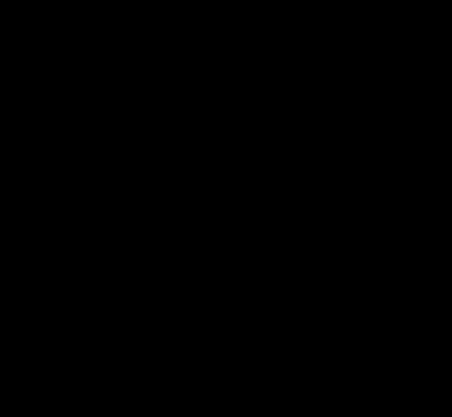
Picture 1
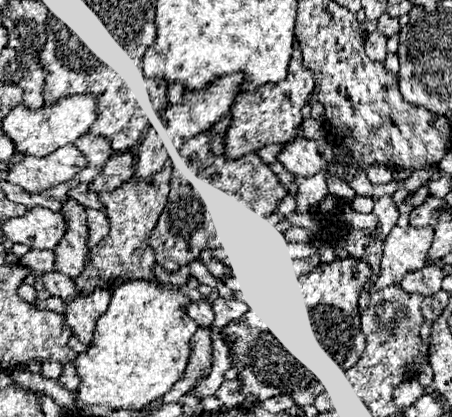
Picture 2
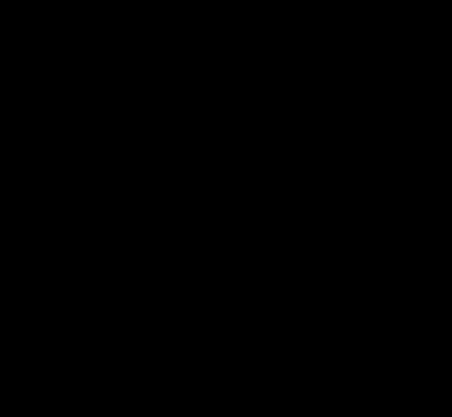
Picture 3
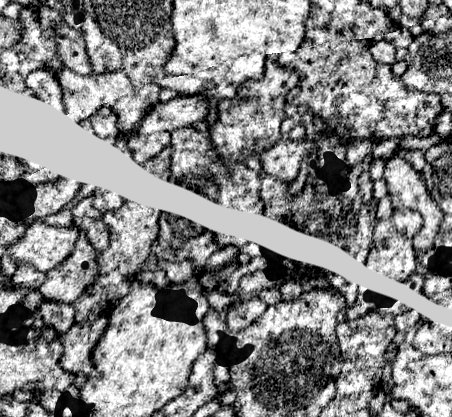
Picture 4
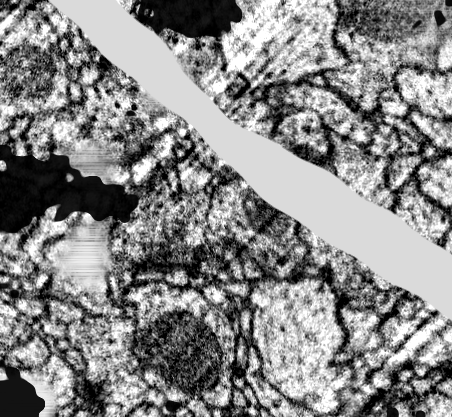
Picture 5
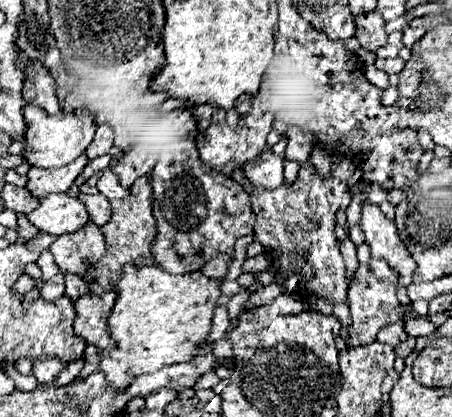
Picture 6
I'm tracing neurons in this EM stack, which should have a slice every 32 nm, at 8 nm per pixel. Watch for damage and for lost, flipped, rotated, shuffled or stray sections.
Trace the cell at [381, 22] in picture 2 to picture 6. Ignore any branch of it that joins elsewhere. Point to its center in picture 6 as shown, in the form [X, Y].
[391, 65]

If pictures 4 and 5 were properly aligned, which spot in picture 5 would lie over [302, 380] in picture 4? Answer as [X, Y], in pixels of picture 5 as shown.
[181, 361]

